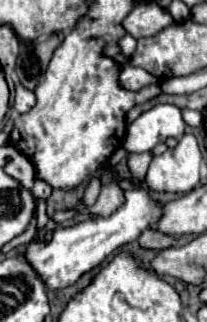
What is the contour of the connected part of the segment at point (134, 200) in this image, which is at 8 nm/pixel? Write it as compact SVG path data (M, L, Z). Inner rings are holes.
M131 189L125 191L125 203L111 215L111 217L91 217L87 221L81 221L71 227L55 227L51 241L45 241L45 229L47 229L47 215L45 215L45 201L39 199L37 205L37 231L39 235L25 247L25 259L29 265L33 265L35 273L41 277L45 287L49 291L65 289L79 281L81 275L89 273L97 265L105 261L115 249L121 245L127 245L135 241L141 231L155 225L155 221L161 215L161 205L151 201L147 191L143 189Z

